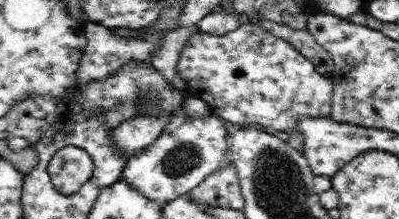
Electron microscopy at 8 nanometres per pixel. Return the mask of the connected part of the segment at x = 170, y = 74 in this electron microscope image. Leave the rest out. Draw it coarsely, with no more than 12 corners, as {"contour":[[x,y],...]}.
{"contour":[[198,25],[167,31],[151,65],[185,95],[176,66]]}

